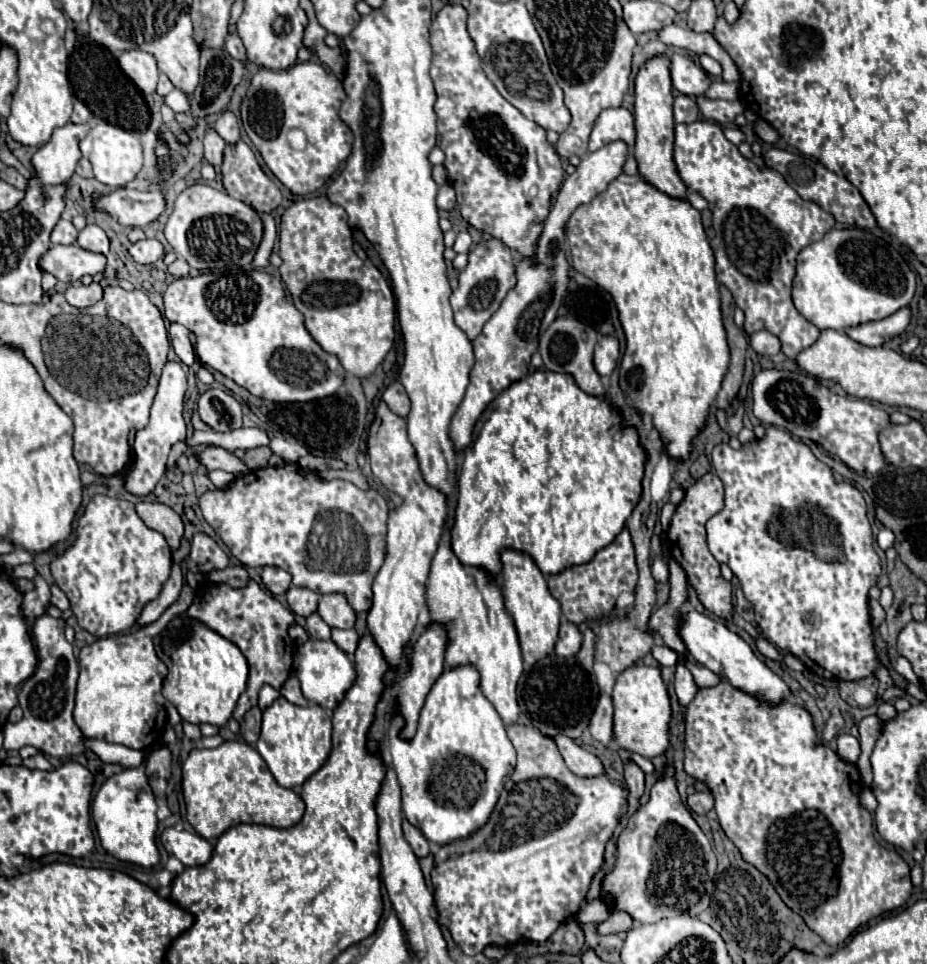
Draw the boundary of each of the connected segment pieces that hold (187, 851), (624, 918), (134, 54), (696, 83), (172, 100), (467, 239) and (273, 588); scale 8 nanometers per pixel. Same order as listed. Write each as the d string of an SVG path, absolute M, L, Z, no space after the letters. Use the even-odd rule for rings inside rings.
M175 828L163 830L161 844L165 846L167 854L179 858L185 866L201 866L211 858L213 852L209 840L201 838L199 834L189 834L187 830Z
M613 912L605 922L599 924L601 934L609 934L613 930L629 930L633 926L633 918L627 912Z
M125 50L119 56L119 64L139 90L147 94L155 92L159 70L157 70L157 62L153 54L143 52L143 50Z
M671 54L671 78L673 86L687 96L701 96L711 86L709 74L689 56L681 54Z
M174 89L165 97L165 104L175 113L189 114L190 106L185 94L182 91Z
M459 232L459 234L457 234L457 240L455 240L455 244L453 244L453 250L455 250L457 254L459 254L459 252L469 252L471 246L473 246L471 234L469 234L469 232Z
M267 566L267 568L263 568L261 578L263 578L265 588L267 588L273 596L285 594L285 592L289 590L289 586L291 586L291 576L289 576L285 570L281 570L281 568L269 568L269 566Z

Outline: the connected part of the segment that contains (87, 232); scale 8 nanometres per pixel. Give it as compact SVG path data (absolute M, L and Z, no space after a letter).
M87 224L87 226L79 232L77 244L79 244L81 248L85 248L85 250L101 252L101 254L107 254L107 250L109 250L109 238L107 238L105 230L99 228L97 224Z

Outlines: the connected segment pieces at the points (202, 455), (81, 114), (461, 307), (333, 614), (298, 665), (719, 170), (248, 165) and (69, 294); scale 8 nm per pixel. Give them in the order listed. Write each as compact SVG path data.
M205 446L205 450L201 450L197 454L197 460L207 468L207 470L225 470L225 472L231 472L235 476L241 476L247 472L247 466L235 458L233 454L229 454L227 450L219 448L219 446Z
M75 102L75 110L73 110L73 116L71 116L71 122L73 124L87 124L91 120L91 112L89 108L83 104L83 102Z
M495 238L487 242L479 242L469 252L467 268L459 274L459 288L453 290L451 294L455 324L467 334L471 342L481 334L481 328L497 312L507 290L511 290L513 286L515 286L515 274L513 274L511 250L505 244L501 244L501 240L495 240Z
M323 594L319 598L319 616L331 628L353 628L355 626L355 612L341 594Z
M313 638L299 646L299 650L293 658L293 674L301 682L303 696L309 702L315 702L325 710L335 710L337 704L341 704L341 700L345 698L345 692L353 686L353 680L357 678L355 668L349 662L347 654L343 650L339 650L335 646L335 642L331 642L331 640L313 640Z
M709 120L675 124L675 164L681 180L709 202L715 228L715 238L711 240L711 246L715 250L717 282L733 294L735 304L745 312L745 332L771 332L779 338L781 350L787 358L795 358L801 350L813 346L819 340L821 330L809 324L809 320L805 320L797 312L791 300L791 286L797 266L797 254L801 252L801 248L821 240L821 236L825 236L825 232L835 226L833 216L825 212L819 204L811 200L801 200L801 196L797 196L797 192L789 188L789 184L785 184L785 178L779 172L773 172L771 168L761 168L741 156L737 146L723 136L723 128Z
M239 142L237 146L227 146L227 148L225 148L225 162L223 162L221 174L223 174L225 192L227 192L231 198L237 198L237 200L245 202L245 204L251 206L253 210L257 210L257 212L273 212L273 210L281 204L281 190L279 190L277 184L261 170L261 166L259 166L253 150L251 150L245 142Z
M97 282L89 284L89 286L83 286L83 284L71 284L67 290L65 290L65 298L71 306L75 308L87 308L87 306L93 306L99 298L103 296L103 290Z

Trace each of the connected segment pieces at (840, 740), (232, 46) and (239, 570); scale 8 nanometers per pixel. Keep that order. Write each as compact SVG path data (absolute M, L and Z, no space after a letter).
M841 734L837 736L837 754L841 756L841 760L849 762L849 764L855 764L857 758L859 758L859 740L855 736L849 736L849 734Z
M229 32L227 38L225 38L225 48L227 52L237 58L237 60L245 60L245 48L243 48L243 42L241 38L237 36L237 32Z
M229 566L225 570L213 570L209 580L217 584L229 584L231 588L245 588L245 584L249 584L249 574L243 566Z

